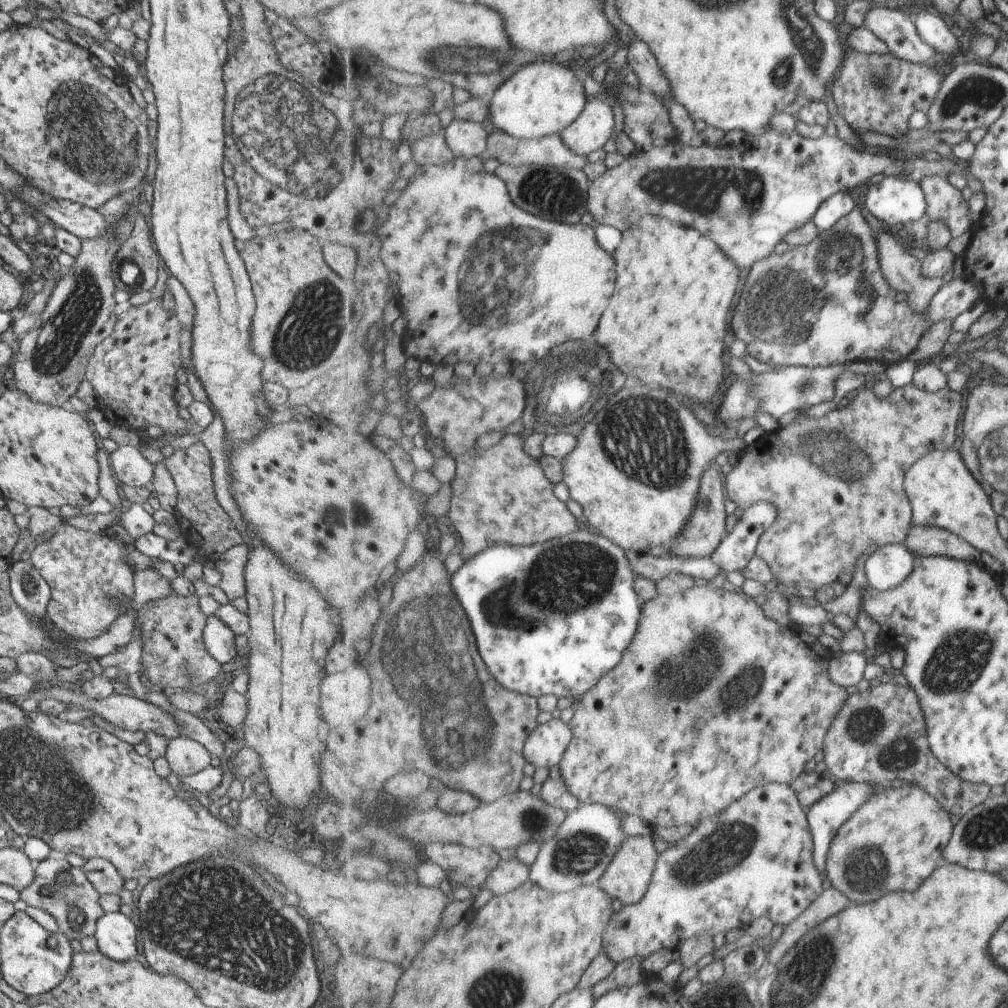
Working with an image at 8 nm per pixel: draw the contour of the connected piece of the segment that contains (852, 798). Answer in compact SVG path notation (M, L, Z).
M842 782L834 788L833 792L830 792L825 798L811 806L809 810L806 810L806 817L814 838L814 861L820 871L826 871L830 846L833 844L834 838L838 836L839 829L858 812L858 809L861 809L863 805L874 798L874 791L875 786L870 782Z

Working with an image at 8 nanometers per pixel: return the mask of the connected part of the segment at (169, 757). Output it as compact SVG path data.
M175 737L168 741L164 752L170 772L179 780L197 774L210 764L210 754L204 746L187 737Z

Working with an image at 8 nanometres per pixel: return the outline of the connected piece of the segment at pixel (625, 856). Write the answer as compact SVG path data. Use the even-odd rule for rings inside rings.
M651 834L627 836L619 850L615 853L612 863L598 880L597 885L605 890L613 899L618 899L622 904L638 903L647 892L660 855L655 850L654 839Z

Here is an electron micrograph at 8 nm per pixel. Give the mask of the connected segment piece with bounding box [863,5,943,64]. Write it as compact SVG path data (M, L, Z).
M873 6L863 22L900 59L919 64L943 63L937 51L923 40L913 18L903 8Z

